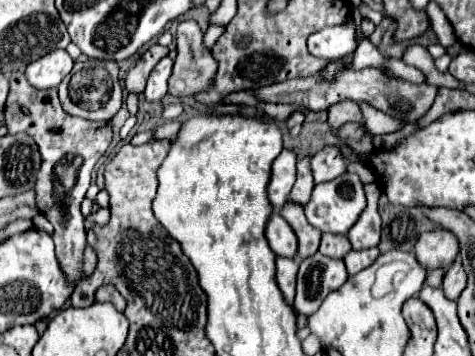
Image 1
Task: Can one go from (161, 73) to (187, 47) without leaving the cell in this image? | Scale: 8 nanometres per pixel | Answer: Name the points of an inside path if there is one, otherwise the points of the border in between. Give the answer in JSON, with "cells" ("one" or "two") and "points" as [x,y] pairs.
{"cells":"two","points":[[169,93],[168,81],[172,76],[174,61]]}

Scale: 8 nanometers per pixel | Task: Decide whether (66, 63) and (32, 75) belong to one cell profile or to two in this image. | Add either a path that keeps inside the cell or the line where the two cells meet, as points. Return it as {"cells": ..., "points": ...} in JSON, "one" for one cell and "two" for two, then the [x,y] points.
{"cells":"one","points":[[35,80]]}

